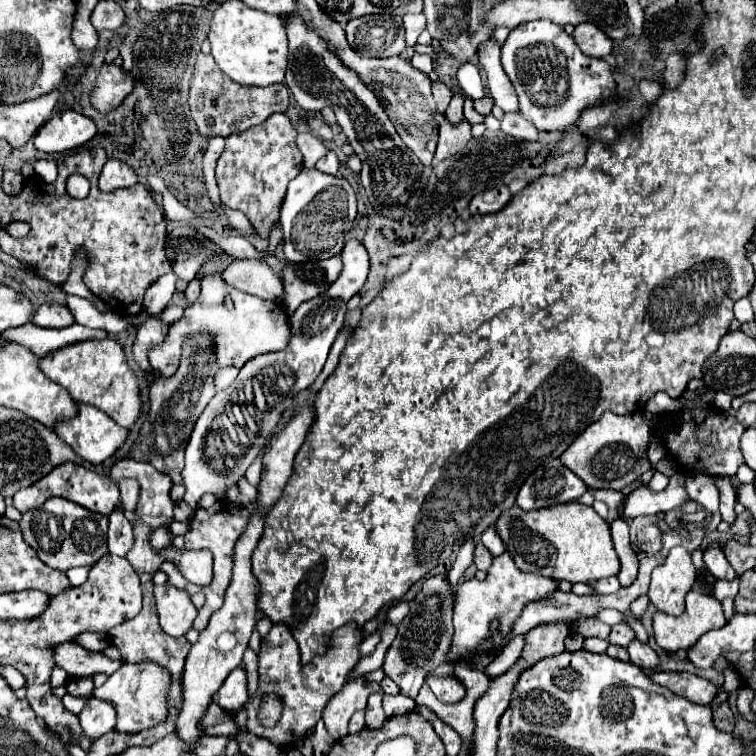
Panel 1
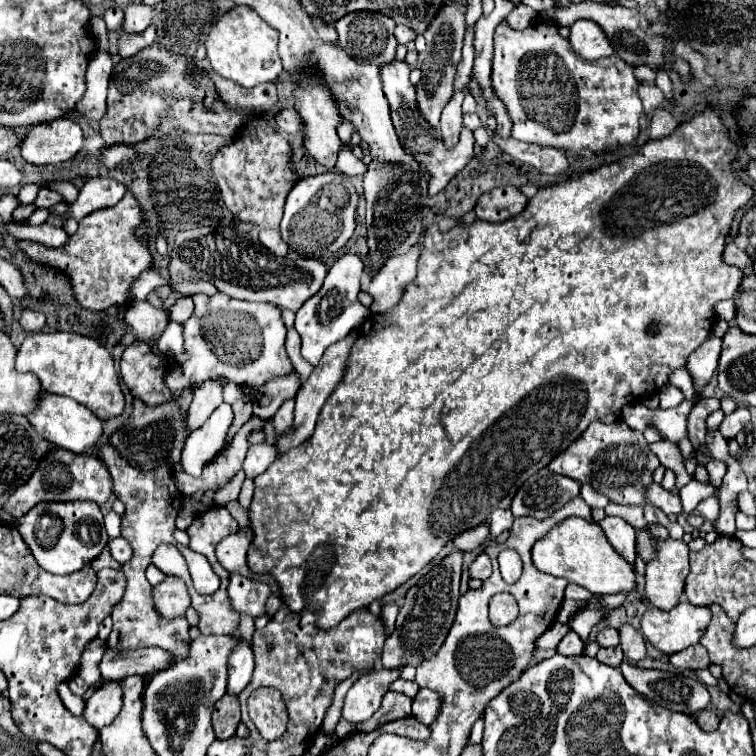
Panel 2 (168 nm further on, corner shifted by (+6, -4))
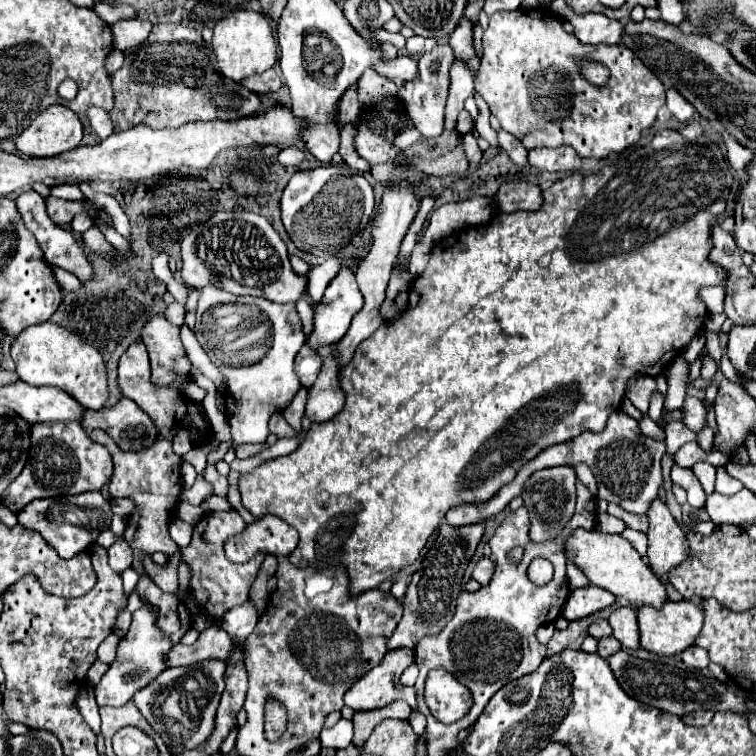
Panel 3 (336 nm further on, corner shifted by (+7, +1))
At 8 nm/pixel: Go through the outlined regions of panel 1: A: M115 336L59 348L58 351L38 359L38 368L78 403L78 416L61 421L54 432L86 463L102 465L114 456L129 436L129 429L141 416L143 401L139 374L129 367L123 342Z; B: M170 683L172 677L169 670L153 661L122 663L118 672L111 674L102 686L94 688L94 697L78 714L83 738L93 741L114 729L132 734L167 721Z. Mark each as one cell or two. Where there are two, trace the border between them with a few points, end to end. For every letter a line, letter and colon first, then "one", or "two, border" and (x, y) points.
A: two, border (78, 403), (89, 403), (98, 407), (113, 420), (128, 429)
B: two, border (94, 697), (106, 700), (114, 709), (114, 728)

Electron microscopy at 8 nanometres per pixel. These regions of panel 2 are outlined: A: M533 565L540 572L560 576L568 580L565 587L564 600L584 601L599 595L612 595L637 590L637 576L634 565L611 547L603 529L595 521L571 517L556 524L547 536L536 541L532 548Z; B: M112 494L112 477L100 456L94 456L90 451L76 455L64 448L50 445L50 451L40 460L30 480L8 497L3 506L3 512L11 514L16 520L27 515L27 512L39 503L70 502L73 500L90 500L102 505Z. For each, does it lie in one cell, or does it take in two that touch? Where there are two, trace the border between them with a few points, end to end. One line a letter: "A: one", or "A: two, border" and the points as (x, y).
A: two, border (568, 582), (573, 581), (598, 595)
B: one

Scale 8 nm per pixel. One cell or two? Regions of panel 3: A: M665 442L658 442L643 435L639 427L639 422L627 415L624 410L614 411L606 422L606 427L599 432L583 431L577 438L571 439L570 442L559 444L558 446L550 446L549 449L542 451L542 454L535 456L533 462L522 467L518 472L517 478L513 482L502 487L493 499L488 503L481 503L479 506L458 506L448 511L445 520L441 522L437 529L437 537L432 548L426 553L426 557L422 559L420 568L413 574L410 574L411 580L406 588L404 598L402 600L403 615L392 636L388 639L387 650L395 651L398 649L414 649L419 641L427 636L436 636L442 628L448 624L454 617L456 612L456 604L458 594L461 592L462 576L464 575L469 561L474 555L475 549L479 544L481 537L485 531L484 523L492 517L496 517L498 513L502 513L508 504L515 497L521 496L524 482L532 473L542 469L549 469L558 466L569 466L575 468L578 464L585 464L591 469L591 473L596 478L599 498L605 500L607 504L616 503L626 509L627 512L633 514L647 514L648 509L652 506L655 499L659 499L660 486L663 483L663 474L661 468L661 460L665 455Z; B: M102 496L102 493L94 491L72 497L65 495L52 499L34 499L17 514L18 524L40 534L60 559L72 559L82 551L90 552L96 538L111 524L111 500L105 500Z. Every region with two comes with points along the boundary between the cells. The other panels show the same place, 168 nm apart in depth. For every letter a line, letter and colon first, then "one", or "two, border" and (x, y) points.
A: two, border (444, 520), (452, 527), (474, 525), (476, 523), (483, 524)
B: one

